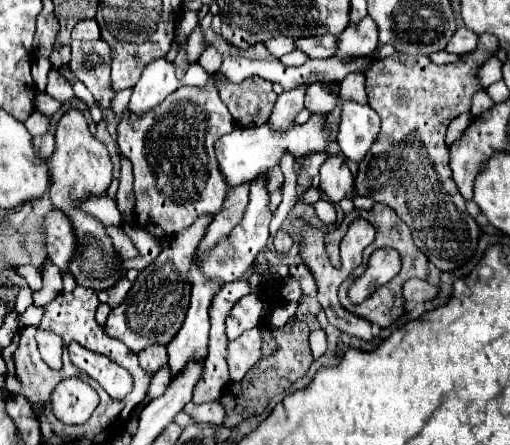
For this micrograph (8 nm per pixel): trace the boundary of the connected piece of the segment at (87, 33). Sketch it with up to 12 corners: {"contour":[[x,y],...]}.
{"contour":[[96,20],[78,22],[72,30],[74,40],[96,40],[100,28]]}

